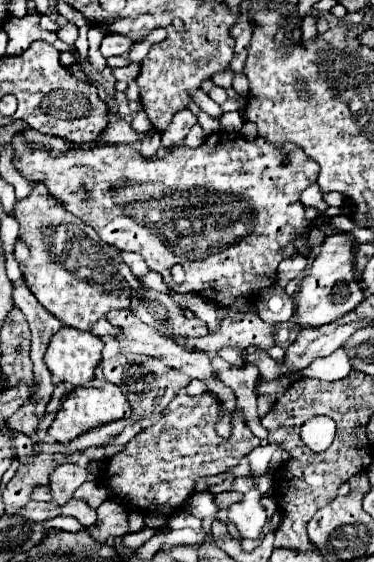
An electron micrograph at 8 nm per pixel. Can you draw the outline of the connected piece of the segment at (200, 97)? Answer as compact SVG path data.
M196 89L196 91L194 91L192 101L194 101L204 113L208 113L210 117L214 117L214 119L222 119L222 115L224 115L222 107L220 107L216 101L212 101L202 89Z

